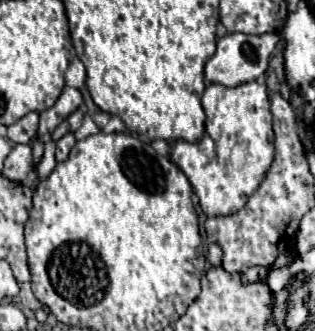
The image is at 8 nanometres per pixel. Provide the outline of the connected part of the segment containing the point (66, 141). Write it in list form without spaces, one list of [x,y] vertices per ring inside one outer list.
[[[68,132],[66,136],[62,136],[58,142],[56,142],[56,162],[62,162],[62,160],[66,160],[66,156],[68,156],[68,152],[70,152],[70,148],[74,146],[74,134],[72,132]]]

